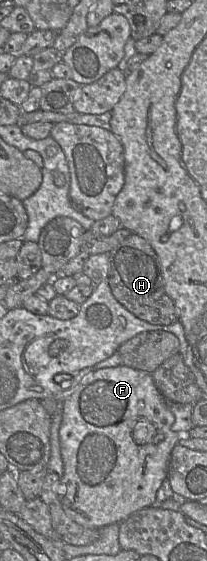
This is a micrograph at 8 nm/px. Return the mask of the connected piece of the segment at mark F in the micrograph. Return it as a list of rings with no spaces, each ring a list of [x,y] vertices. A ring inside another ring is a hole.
[[[119,365],[98,369],[87,374],[80,383],[62,400],[62,421],[59,429],[61,454],[64,474],[60,479],[59,498],[65,513],[76,523],[88,528],[102,528],[113,523],[120,523],[134,512],[156,504],[156,494],[167,478],[172,449],[180,435],[172,430],[175,417],[169,408],[168,401],[155,385],[152,373]]]

